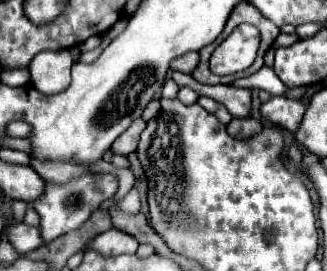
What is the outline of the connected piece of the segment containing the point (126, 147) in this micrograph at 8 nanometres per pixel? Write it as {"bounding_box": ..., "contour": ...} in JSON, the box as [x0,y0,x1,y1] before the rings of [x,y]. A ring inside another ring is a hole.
{"bounding_box":[112,117,146,155],"contour":[[[142,117],[134,119],[132,125],[118,137],[118,141],[114,141],[112,151],[120,153],[120,155],[130,155],[132,151],[136,151],[138,139],[140,139],[140,133],[144,131],[144,127],[146,127],[146,121]]]}

